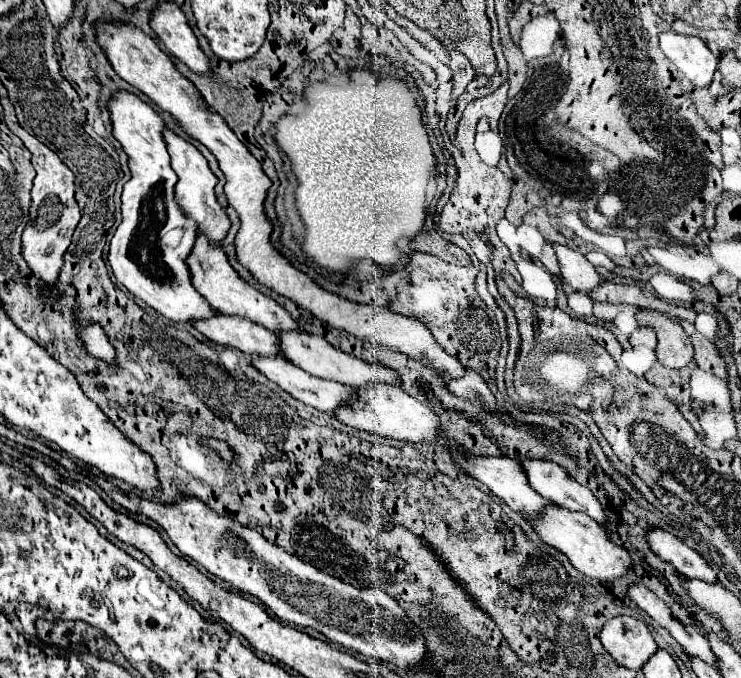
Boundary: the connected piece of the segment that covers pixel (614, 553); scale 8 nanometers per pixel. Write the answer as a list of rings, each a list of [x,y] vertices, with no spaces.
[[[551,505],[551,507],[547,507],[539,517],[525,517],[525,519],[533,525],[533,529],[539,533],[539,537],[541,537],[547,545],[551,545],[551,547],[559,549],[561,553],[565,553],[567,559],[571,561],[571,565],[573,565],[579,573],[583,573],[583,575],[587,575],[587,577],[591,577],[591,579],[599,579],[599,581],[603,581],[603,583],[617,581],[617,579],[625,577],[627,571],[629,571],[631,565],[633,565],[631,555],[629,555],[623,547],[615,545],[615,543],[609,539],[607,531],[605,531],[601,525],[597,525],[597,523],[595,523],[589,515],[585,515],[585,513],[571,513],[571,511],[565,511],[565,509],[559,507],[559,505]]]

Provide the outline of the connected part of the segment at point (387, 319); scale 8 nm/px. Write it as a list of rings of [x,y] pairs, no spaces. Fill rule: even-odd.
[[[101,23],[97,31],[99,31],[99,45],[105,49],[115,73],[121,79],[125,79],[129,85],[133,85],[135,89],[143,91],[157,107],[169,113],[189,137],[205,145],[215,155],[219,169],[225,175],[227,203],[235,209],[235,213],[241,219],[241,227],[235,237],[237,259],[245,265],[245,269],[249,269],[249,273],[261,285],[273,289],[277,295],[309,311],[327,327],[335,327],[335,329],[347,331],[349,335],[361,341],[371,341],[371,343],[389,347],[393,351],[399,351],[433,371],[449,371],[453,379],[457,379],[457,375],[465,371],[465,367],[457,359],[453,359],[449,353],[445,353],[439,347],[435,337],[429,333],[429,329],[421,321],[413,317],[403,317],[395,311],[389,311],[387,307],[361,305],[345,297],[339,297],[335,293],[329,293],[323,287],[319,287],[309,275],[297,271],[279,251],[275,251],[275,247],[271,245],[271,221],[267,219],[265,209],[263,209],[267,189],[271,187],[271,179],[263,173],[261,163],[237,139],[237,135],[231,131],[225,119],[207,105],[205,97],[197,91],[197,87],[185,75],[179,73],[173,59],[165,55],[151,37],[147,37],[133,25],[119,25],[119,23]]]

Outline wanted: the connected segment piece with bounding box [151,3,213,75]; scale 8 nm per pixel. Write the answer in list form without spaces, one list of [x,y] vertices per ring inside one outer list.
[[[163,3],[157,7],[151,19],[153,31],[159,35],[163,45],[169,49],[171,55],[181,59],[193,73],[197,75],[213,75],[213,67],[209,57],[197,43],[187,19],[175,3]]]

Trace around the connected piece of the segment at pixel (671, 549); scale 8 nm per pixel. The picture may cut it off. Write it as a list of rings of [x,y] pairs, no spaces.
[[[653,529],[647,533],[647,541],[655,555],[659,555],[663,561],[671,563],[679,573],[687,575],[689,579],[701,579],[705,583],[717,583],[715,571],[709,567],[709,563],[693,549],[689,549],[681,539],[675,535]]]

